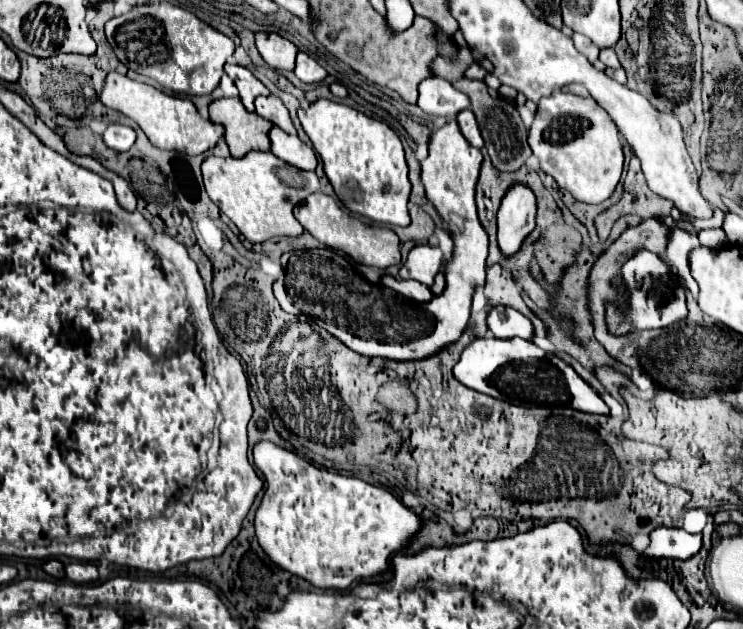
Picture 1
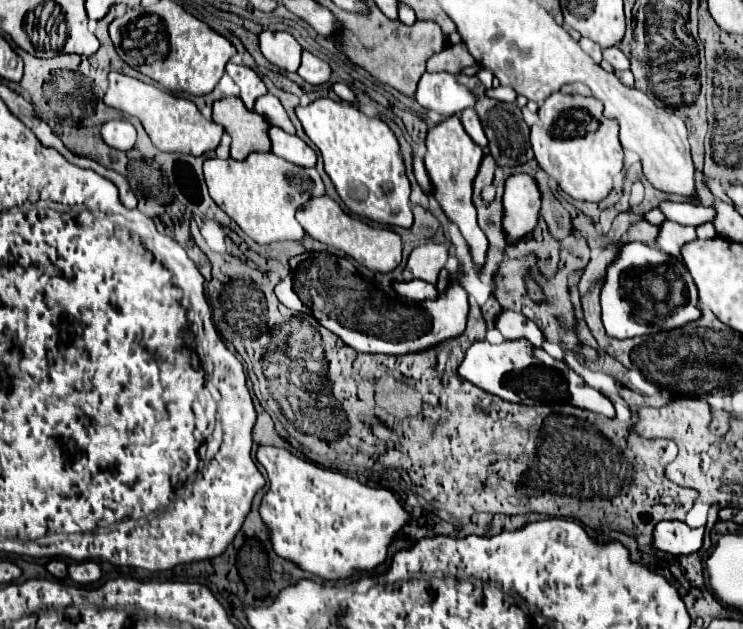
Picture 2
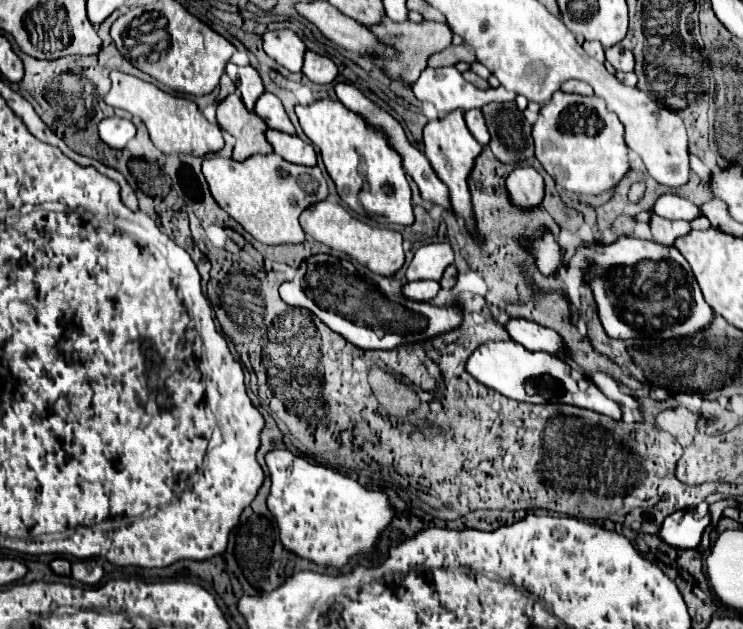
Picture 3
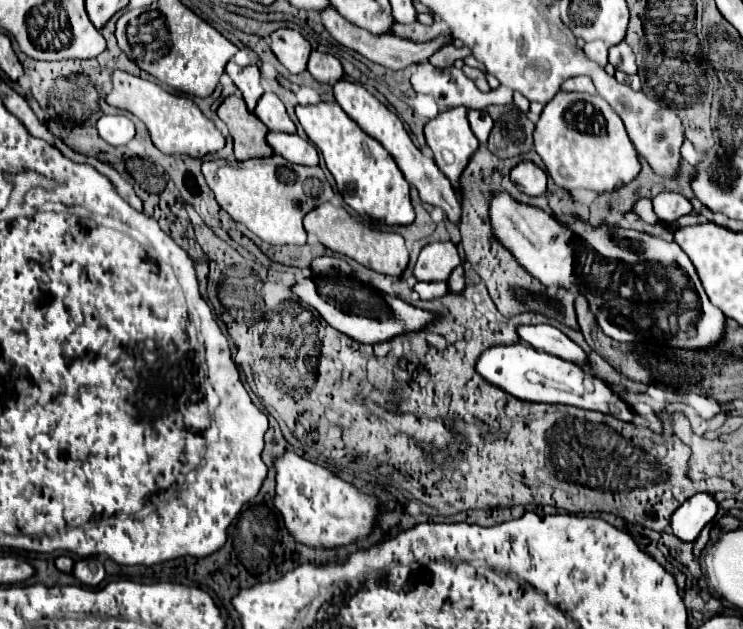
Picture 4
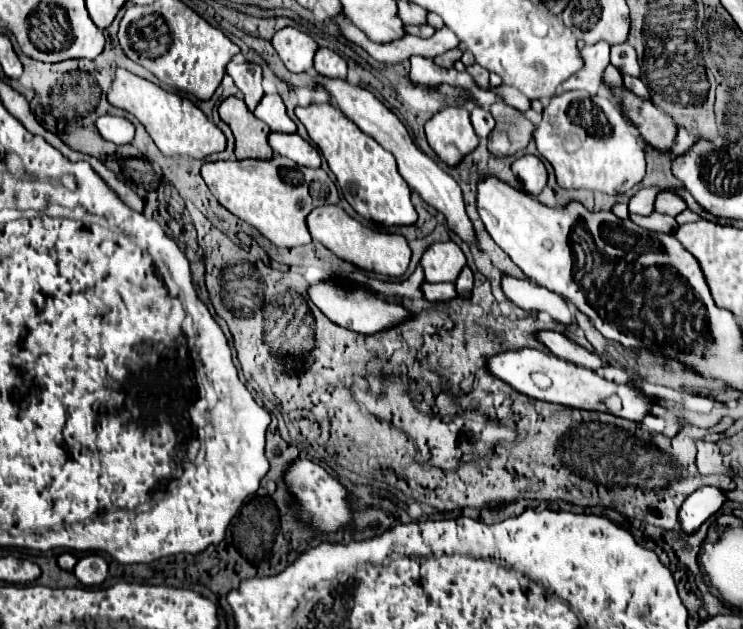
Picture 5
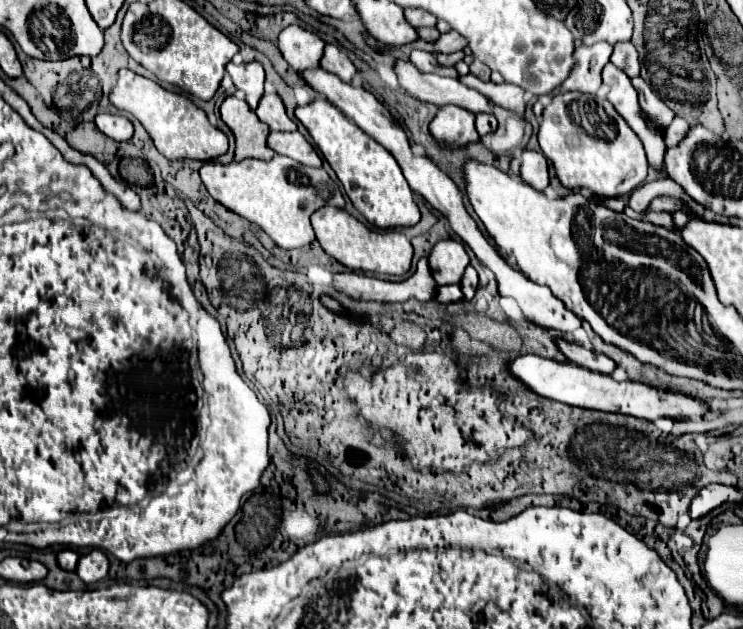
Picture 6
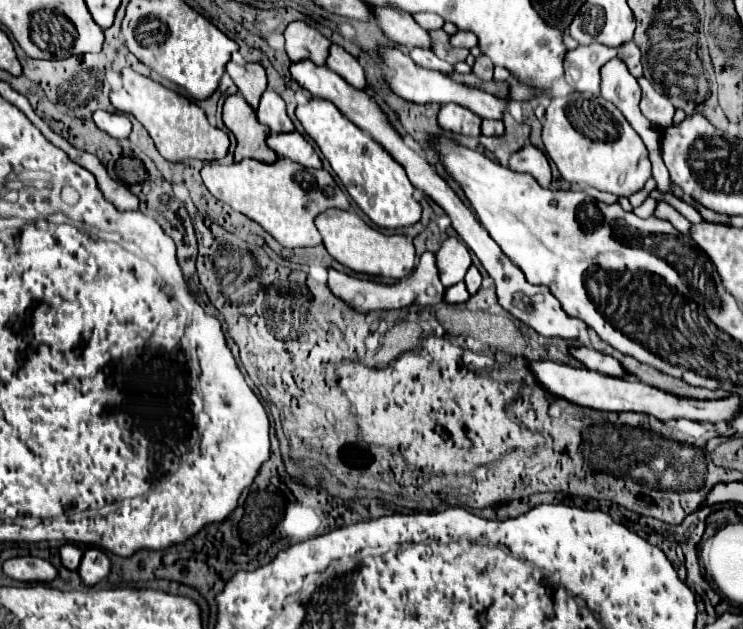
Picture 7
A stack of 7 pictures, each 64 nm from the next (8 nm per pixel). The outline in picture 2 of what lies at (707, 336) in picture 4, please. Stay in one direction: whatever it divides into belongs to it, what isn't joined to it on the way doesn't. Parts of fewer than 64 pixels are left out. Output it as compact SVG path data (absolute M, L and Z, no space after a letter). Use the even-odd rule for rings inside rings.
M642 242L624 244L616 260L606 266L600 304L606 334L617 339L652 334L656 329L674 330L702 318L698 290L688 268L674 256Z

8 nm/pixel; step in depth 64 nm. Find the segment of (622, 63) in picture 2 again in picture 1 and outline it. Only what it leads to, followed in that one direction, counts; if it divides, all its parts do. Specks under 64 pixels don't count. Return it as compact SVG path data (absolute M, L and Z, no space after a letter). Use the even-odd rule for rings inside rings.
M604 48L604 50L600 50L600 60L602 60L608 68L622 68L622 64L620 64L614 48Z

